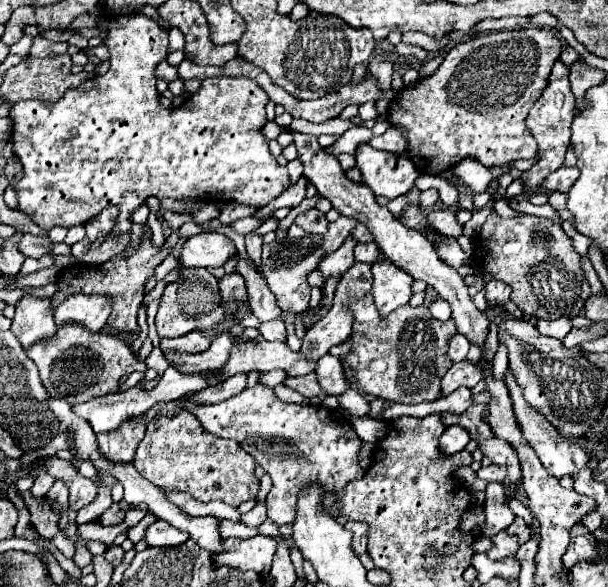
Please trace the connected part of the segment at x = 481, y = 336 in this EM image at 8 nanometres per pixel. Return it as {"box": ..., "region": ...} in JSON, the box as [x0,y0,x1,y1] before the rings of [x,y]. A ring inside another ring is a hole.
{"box":[291,131,489,347],"region":[[[291,131],[291,134],[295,139],[295,145],[297,145],[297,157],[299,161],[303,163],[305,171],[307,171],[307,179],[317,187],[319,195],[321,197],[327,197],[333,207],[341,213],[341,215],[349,215],[349,217],[355,217],[359,219],[363,225],[369,227],[369,231],[373,233],[375,237],[375,243],[379,245],[379,249],[385,253],[385,257],[389,261],[393,261],[397,267],[405,269],[407,273],[411,273],[415,279],[423,279],[425,283],[429,283],[429,287],[433,287],[453,309],[453,319],[457,323],[457,331],[463,333],[469,341],[477,343],[483,347],[485,343],[485,335],[489,331],[489,321],[487,317],[473,305],[473,301],[469,299],[469,293],[467,293],[467,285],[463,283],[461,275],[445,265],[439,255],[433,251],[433,245],[427,241],[425,235],[421,235],[419,231],[415,229],[409,229],[405,225],[401,225],[401,221],[391,213],[387,211],[385,207],[377,205],[375,201],[375,195],[369,187],[365,185],[357,185],[353,181],[349,181],[337,161],[337,157],[329,155],[319,143],[317,143],[317,137],[315,135],[303,135],[297,131]]]}

